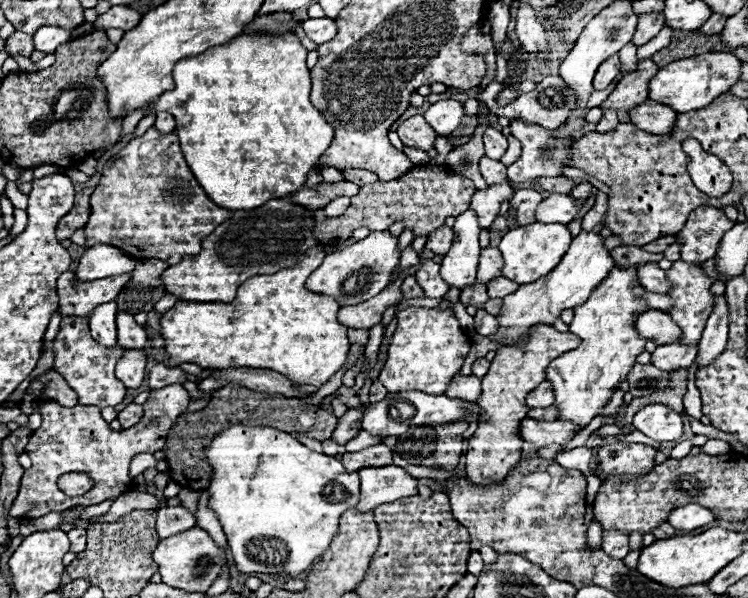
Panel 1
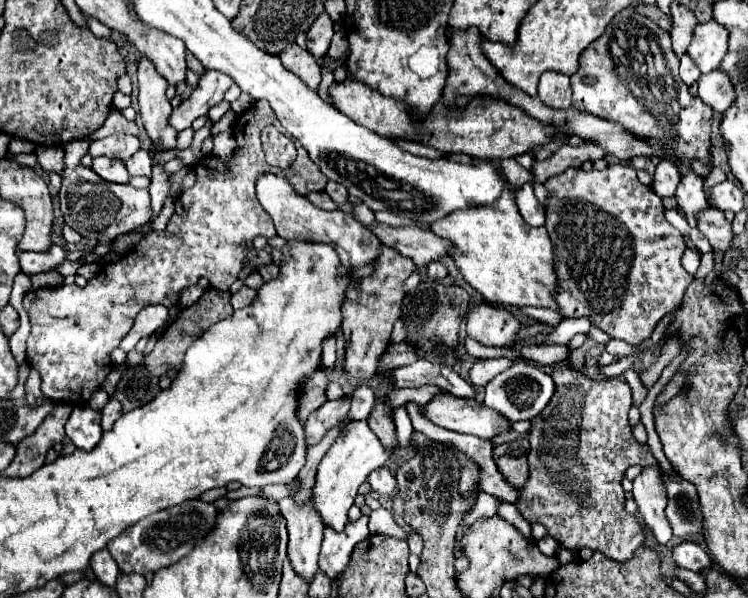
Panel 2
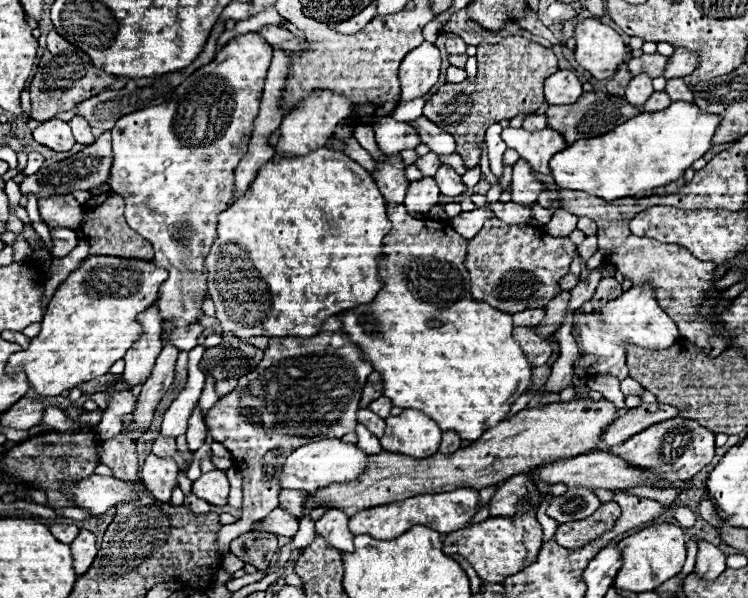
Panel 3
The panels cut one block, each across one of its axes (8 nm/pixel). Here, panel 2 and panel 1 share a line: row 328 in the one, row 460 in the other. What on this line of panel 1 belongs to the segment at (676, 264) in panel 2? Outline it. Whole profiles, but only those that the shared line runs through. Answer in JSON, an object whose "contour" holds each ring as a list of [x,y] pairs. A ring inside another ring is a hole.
{"contour":[[[612,442],[598,450],[600,458],[600,470],[598,478],[606,476],[638,476],[650,472],[654,468],[654,454],[656,450],[646,444],[628,444],[628,442]]]}

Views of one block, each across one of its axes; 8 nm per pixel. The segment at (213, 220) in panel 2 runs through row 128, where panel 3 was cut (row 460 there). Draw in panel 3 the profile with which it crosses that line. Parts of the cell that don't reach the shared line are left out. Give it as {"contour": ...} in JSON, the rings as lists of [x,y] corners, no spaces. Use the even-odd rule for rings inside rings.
{"contour":[[[320,332],[312,338],[300,338],[300,336],[286,336],[286,338],[270,338],[268,348],[264,350],[264,360],[248,374],[238,378],[238,386],[222,396],[214,408],[210,408],[204,414],[204,422],[210,430],[210,436],[214,442],[224,444],[232,458],[234,458],[234,466],[244,474],[244,504],[242,504],[242,518],[234,524],[226,524],[220,528],[218,532],[218,554],[224,556],[228,552],[228,544],[230,540],[234,540],[234,536],[240,536],[242,532],[250,530],[252,522],[258,522],[262,518],[266,518],[274,508],[278,508],[280,504],[280,482],[276,478],[272,480],[264,480],[260,476],[260,460],[266,452],[280,448],[280,456],[288,456],[288,452],[292,452],[294,448],[302,446],[302,444],[310,444],[304,442],[304,438],[314,438],[314,436],[338,436],[342,438],[348,432],[354,432],[358,420],[356,420],[356,412],[358,412],[358,402],[360,402],[360,394],[364,388],[366,378],[374,372],[374,368],[370,368],[370,364],[366,364],[358,352],[358,348],[354,348],[354,344],[350,344],[350,338],[344,332]]]}

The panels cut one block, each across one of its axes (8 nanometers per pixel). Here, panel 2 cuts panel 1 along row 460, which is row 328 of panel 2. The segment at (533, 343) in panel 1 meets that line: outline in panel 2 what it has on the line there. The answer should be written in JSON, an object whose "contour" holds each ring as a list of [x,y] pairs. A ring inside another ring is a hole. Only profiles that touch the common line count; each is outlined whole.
{"contour":[[[486,302],[474,306],[466,318],[466,334],[484,346],[508,346],[512,344],[520,322],[500,306]]]}

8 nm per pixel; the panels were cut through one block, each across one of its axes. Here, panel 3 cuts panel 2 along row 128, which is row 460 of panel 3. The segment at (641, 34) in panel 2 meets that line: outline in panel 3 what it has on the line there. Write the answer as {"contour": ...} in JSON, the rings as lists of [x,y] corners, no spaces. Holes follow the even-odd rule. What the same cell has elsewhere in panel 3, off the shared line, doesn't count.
{"contour":[[[678,416],[634,434],[630,440],[610,448],[608,452],[622,456],[626,462],[638,468],[658,468],[658,476],[666,476],[666,480],[690,480],[696,472],[700,472],[704,466],[712,462],[714,450],[716,444],[714,434],[710,430],[702,428],[696,420]]]}

